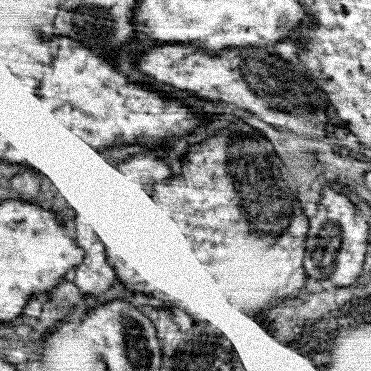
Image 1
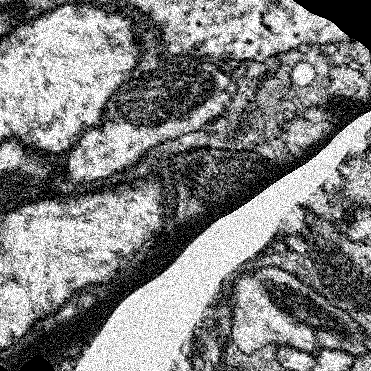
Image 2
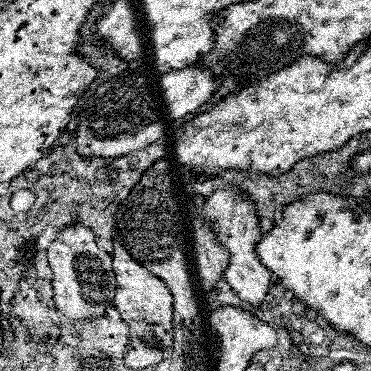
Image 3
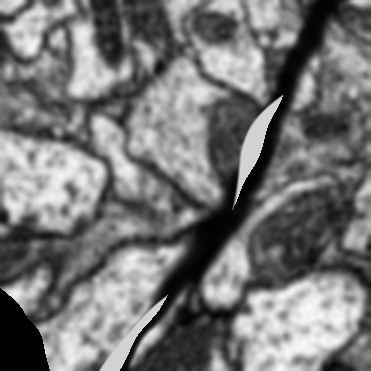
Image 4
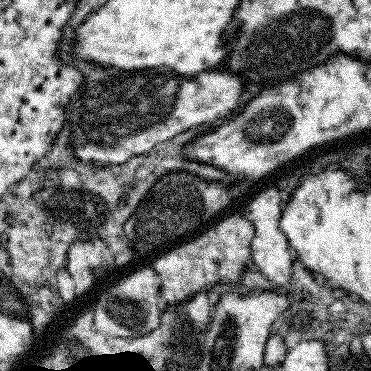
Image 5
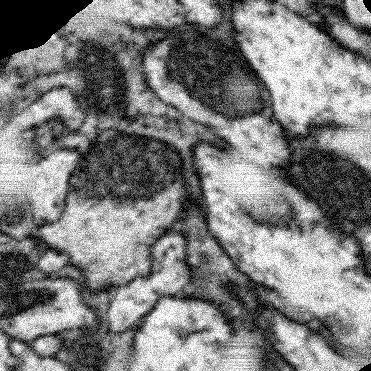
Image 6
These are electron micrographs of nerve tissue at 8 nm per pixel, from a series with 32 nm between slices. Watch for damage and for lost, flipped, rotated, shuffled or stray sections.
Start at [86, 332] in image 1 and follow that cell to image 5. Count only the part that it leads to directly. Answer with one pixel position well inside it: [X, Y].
[241, 327]

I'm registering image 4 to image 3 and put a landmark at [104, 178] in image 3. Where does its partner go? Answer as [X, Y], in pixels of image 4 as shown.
[297, 165]

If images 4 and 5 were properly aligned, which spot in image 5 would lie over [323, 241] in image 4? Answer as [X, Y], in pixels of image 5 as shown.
[103, 86]

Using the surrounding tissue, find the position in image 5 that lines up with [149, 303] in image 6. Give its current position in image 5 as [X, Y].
[279, 240]

